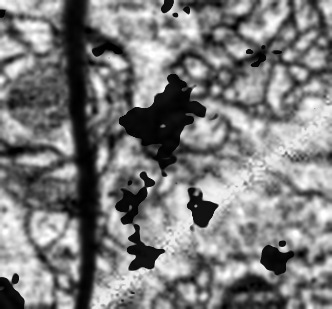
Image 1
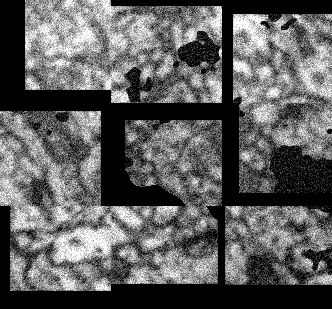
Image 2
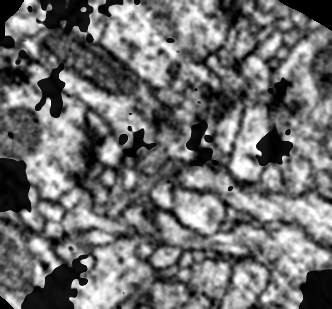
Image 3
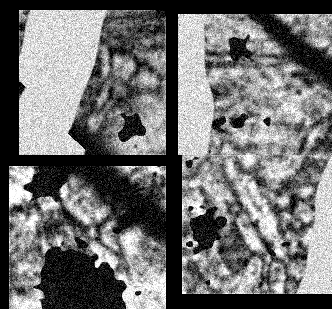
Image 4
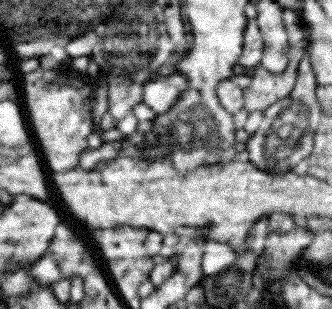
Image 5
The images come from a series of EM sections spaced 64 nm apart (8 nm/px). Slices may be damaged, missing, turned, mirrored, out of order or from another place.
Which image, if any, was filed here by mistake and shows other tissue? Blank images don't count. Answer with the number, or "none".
none

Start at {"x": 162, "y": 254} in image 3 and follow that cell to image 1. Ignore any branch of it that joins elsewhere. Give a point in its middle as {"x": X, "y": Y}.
{"x": 200, "y": 72}

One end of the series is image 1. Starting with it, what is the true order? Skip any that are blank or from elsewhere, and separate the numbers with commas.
1, 3, 2, 4, 5

